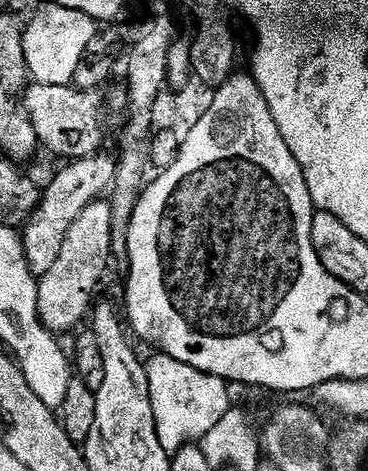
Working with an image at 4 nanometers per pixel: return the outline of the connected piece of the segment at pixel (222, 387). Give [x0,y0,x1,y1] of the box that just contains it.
[145,352,232,454]

